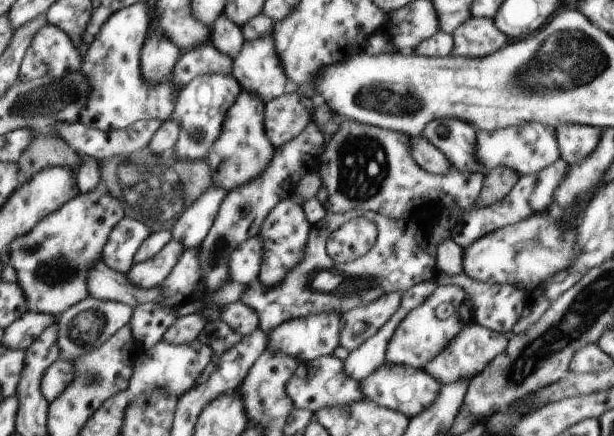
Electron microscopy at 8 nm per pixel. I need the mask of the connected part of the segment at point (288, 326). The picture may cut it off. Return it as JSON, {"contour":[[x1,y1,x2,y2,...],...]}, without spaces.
{"contour":[[334,312,313,313,308,317,299,317,280,324,268,336,267,349,279,351,284,355,296,358,298,362,315,360,323,355,333,355,340,346,341,317]]}

